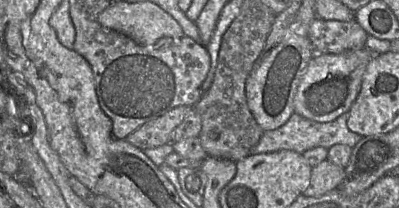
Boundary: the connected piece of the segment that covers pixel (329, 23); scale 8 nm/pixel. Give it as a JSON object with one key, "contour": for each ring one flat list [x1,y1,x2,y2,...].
{"contour":[[316,17,310,24,309,38,315,53,340,54,365,48,368,33,356,19,338,21]]}

